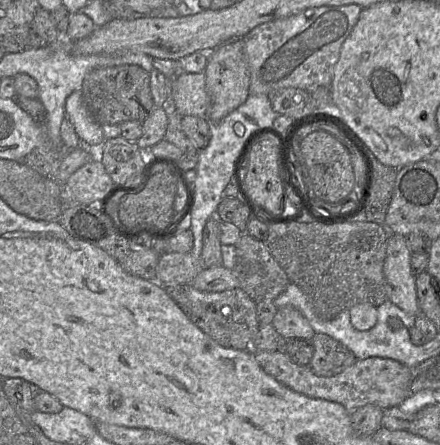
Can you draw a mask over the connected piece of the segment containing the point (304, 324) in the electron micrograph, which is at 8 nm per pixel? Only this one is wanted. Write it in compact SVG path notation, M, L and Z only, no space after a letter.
M291 306L278 308L272 326L286 340L312 340L316 332L303 316Z

